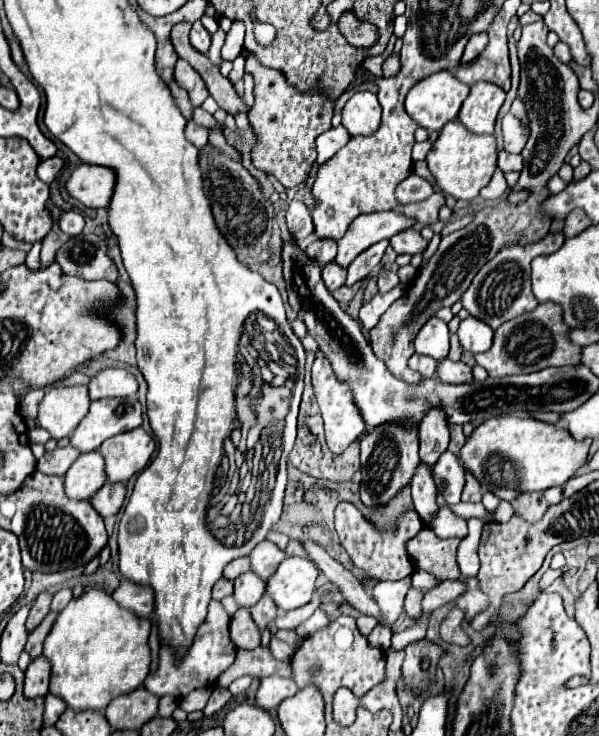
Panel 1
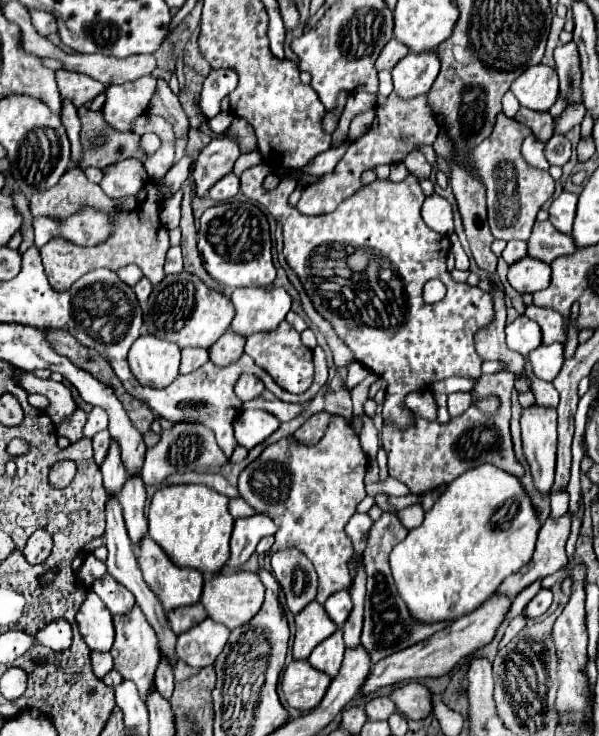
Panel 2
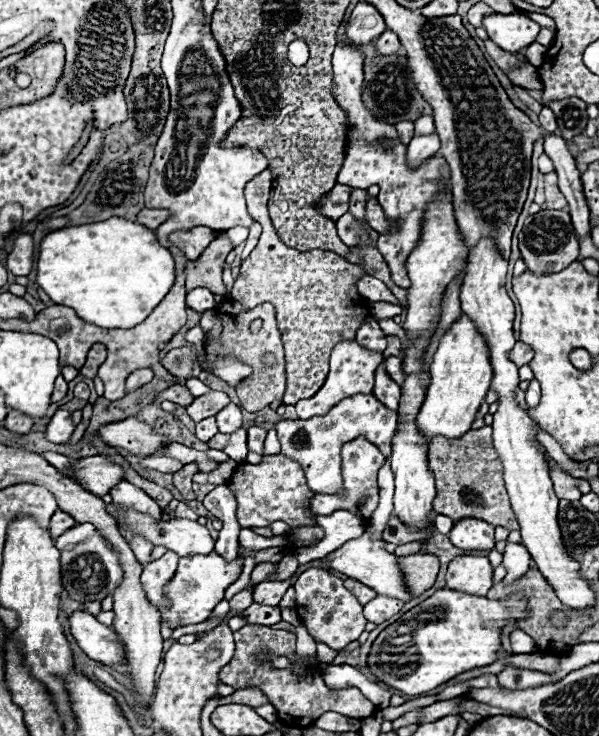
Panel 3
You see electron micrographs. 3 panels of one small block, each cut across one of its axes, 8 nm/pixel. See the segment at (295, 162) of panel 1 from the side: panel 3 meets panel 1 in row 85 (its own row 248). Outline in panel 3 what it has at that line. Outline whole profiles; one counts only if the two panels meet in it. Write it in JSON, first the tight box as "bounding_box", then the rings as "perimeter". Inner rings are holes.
{"bounding_box":[232,170,370,404],"perimeter":[[[268,170],[256,174],[246,182],[244,194],[248,202],[250,216],[262,224],[264,232],[250,256],[242,262],[240,274],[232,286],[232,298],[242,302],[248,310],[262,302],[272,302],[276,306],[278,330],[282,334],[282,344],[286,352],[286,394],[284,404],[296,404],[296,400],[314,396],[326,376],[330,352],[338,342],[354,340],[358,328],[370,314],[370,302],[358,294],[356,282],[368,272],[362,266],[350,264],[334,252],[312,250],[296,252],[288,248],[276,234],[268,216],[268,196],[272,188],[272,176]]]}

